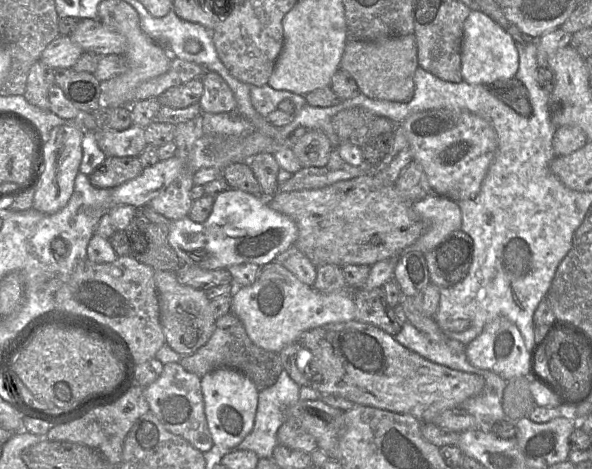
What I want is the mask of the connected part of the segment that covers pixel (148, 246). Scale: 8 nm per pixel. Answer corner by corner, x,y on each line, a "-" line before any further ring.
148,205
142,206
142,207
136,207
135,213
133,218
131,219
129,225
127,226
127,228
125,229
125,234
127,236
127,240
129,242
129,256
133,257
134,259
136,259
138,262
146,264
148,266
151,266
155,271
159,270
159,271
178,271
180,268
185,267
185,266
190,266
190,265
186,265
186,263
181,260
177,253
175,252
175,250
170,246
169,242
168,242
168,235
169,235
169,231
171,229
171,221
168,220
166,217
164,217
163,215
155,212
152,208
150,208

